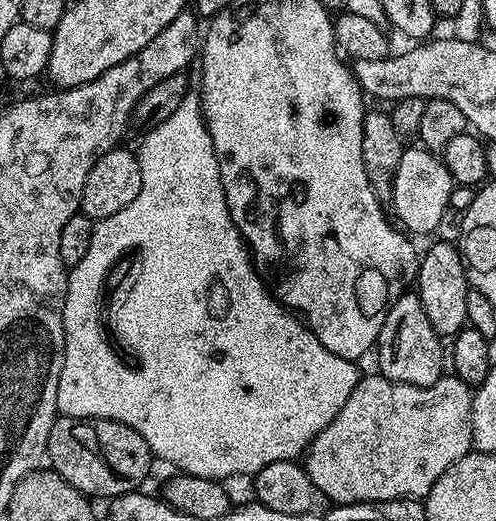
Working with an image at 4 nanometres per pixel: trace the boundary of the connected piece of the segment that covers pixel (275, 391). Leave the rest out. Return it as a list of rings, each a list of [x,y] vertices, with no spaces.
[[[192,69],[187,75],[192,88],[138,146],[136,160],[142,169],[142,189],[138,189],[138,197],[134,197],[126,209],[118,209],[118,213],[99,220],[93,226],[86,257],[82,257],[82,261],[68,271],[68,288],[64,298],[64,360],[62,377],[58,377],[56,410],[60,415],[75,419],[118,421],[138,432],[157,460],[165,459],[176,466],[173,468],[189,475],[226,481],[232,475],[255,476],[274,461],[299,458],[314,437],[341,412],[350,393],[359,383],[360,373],[357,369],[359,366],[353,360],[330,353],[316,335],[276,299],[258,272],[250,258],[250,249],[234,225],[228,208],[218,157],[208,126],[204,123],[200,88],[196,86],[200,81],[200,72]]]

